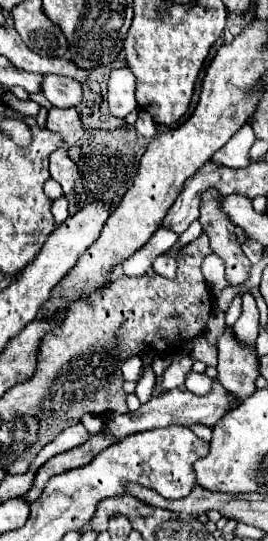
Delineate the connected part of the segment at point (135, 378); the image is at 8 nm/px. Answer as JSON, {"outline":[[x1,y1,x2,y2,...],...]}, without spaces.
{"outline":[[131,356,131,358,125,358,123,362,123,378,125,380,131,380,131,382,139,382,141,378,141,368,143,368,143,362,139,360,139,356]]}

